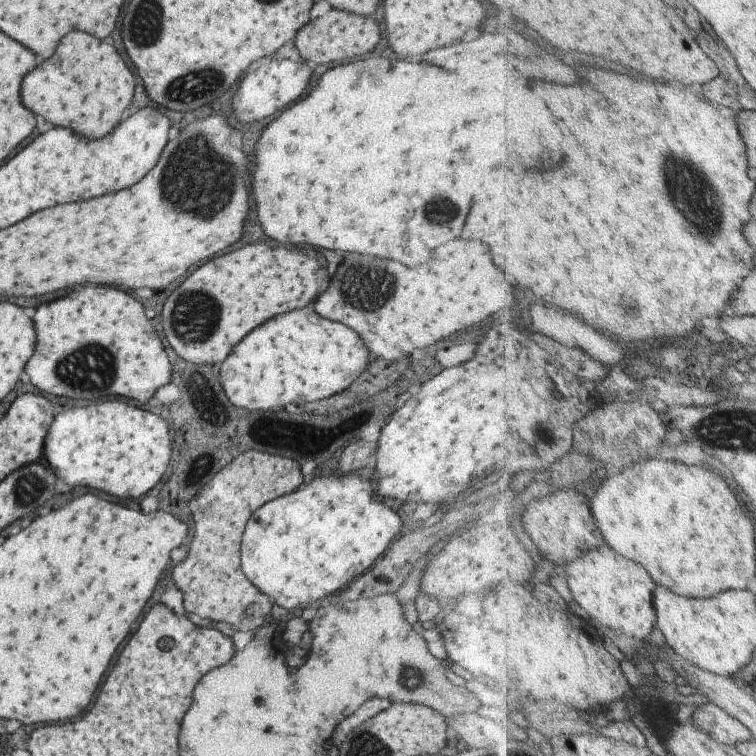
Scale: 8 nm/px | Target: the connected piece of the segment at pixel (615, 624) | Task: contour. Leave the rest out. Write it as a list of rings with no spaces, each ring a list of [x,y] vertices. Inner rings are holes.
[[[601,546],[574,560],[569,568],[569,584],[575,600],[591,614],[593,620],[603,626],[623,630],[625,636],[644,642],[657,624],[657,612],[653,604],[655,580],[637,562],[617,554],[611,546]]]

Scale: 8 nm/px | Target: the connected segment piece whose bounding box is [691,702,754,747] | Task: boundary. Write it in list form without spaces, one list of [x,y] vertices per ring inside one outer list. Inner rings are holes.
[[[713,703],[697,706],[691,716],[692,723],[706,732],[714,742],[733,745],[754,740],[752,732],[737,717],[731,716]]]

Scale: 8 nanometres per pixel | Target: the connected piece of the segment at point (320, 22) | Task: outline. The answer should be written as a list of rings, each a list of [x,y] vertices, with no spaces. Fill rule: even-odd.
[[[331,9],[328,13],[304,24],[296,32],[296,36],[289,46],[297,49],[297,54],[305,64],[314,67],[319,64],[343,62],[345,58],[363,56],[377,44],[377,40],[379,40],[379,26],[370,16],[362,17],[346,13],[343,10]]]

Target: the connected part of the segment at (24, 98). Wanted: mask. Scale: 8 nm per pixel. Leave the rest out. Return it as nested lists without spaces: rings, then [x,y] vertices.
[[[69,32],[61,38],[61,70],[57,46],[51,58],[23,76],[19,98],[29,112],[43,116],[43,120],[95,140],[117,126],[121,112],[131,102],[133,86],[129,68],[111,44],[95,40],[83,32]]]

